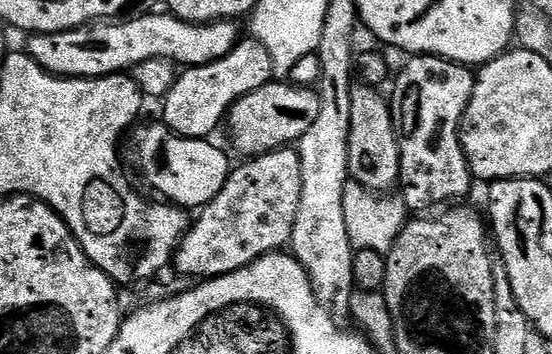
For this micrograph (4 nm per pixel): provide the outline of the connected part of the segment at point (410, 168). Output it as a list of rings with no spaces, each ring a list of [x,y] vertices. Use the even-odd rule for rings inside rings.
[[[411,55],[402,69],[397,69],[393,77],[394,93],[389,93],[390,113],[400,146],[400,195],[407,209],[414,214],[426,214],[429,208],[462,202],[470,192],[472,177],[466,155],[462,149],[462,116],[466,113],[468,102],[476,79],[475,73],[467,65],[457,64],[439,56]]]

